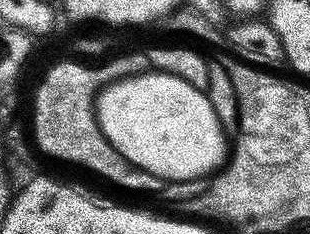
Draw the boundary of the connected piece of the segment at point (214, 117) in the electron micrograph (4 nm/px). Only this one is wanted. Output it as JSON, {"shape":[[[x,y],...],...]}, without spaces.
{"shape":[[[150,72],[101,90],[96,99],[97,120],[110,144],[131,165],[154,174],[165,184],[197,182],[216,175],[229,154],[221,118],[209,96],[206,91],[191,88],[187,80]]]}

